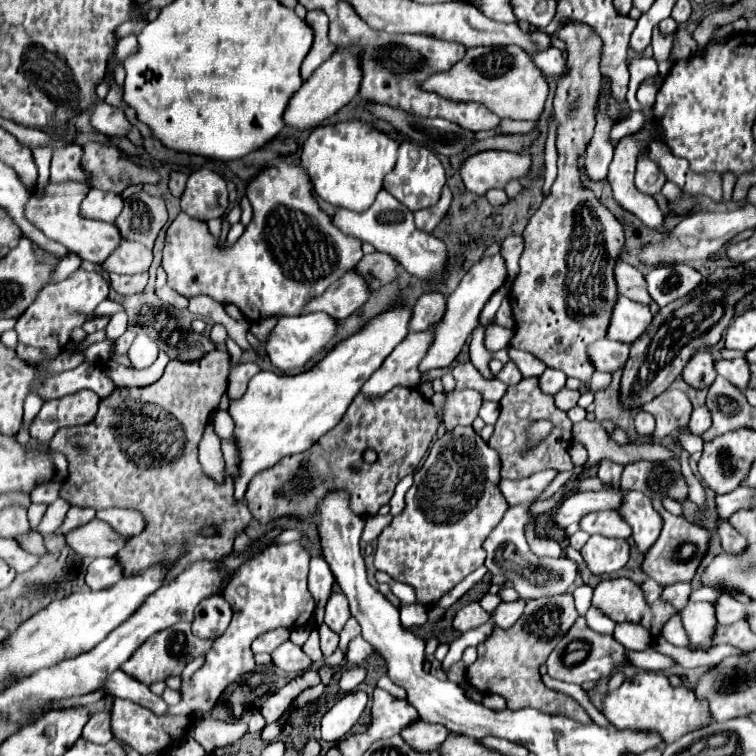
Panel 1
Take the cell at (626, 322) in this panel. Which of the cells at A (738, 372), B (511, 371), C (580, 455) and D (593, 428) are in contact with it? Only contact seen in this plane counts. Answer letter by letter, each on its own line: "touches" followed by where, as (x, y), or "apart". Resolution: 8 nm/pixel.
A: apart
B: apart
C: apart
D: apart

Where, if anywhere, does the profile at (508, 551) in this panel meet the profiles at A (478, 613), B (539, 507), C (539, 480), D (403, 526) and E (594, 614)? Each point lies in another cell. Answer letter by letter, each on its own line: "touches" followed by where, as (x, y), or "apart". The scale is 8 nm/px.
A: apart
B: touches (529, 510)
C: touches (521, 502)
D: touches (489, 533)
E: apart

